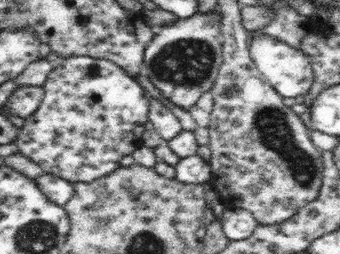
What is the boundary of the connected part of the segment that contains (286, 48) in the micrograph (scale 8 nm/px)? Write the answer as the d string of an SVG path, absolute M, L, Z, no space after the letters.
M259 35L249 44L249 54L258 71L278 94L284 98L295 98L308 94L314 83L313 69L304 52L268 35Z

